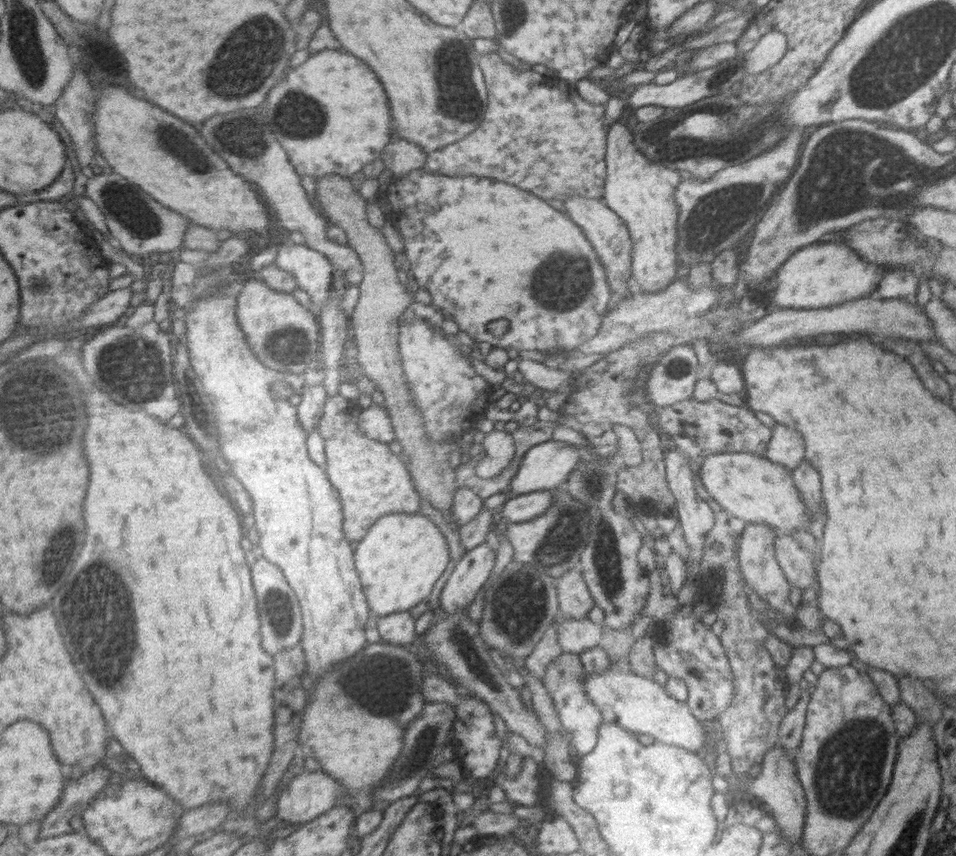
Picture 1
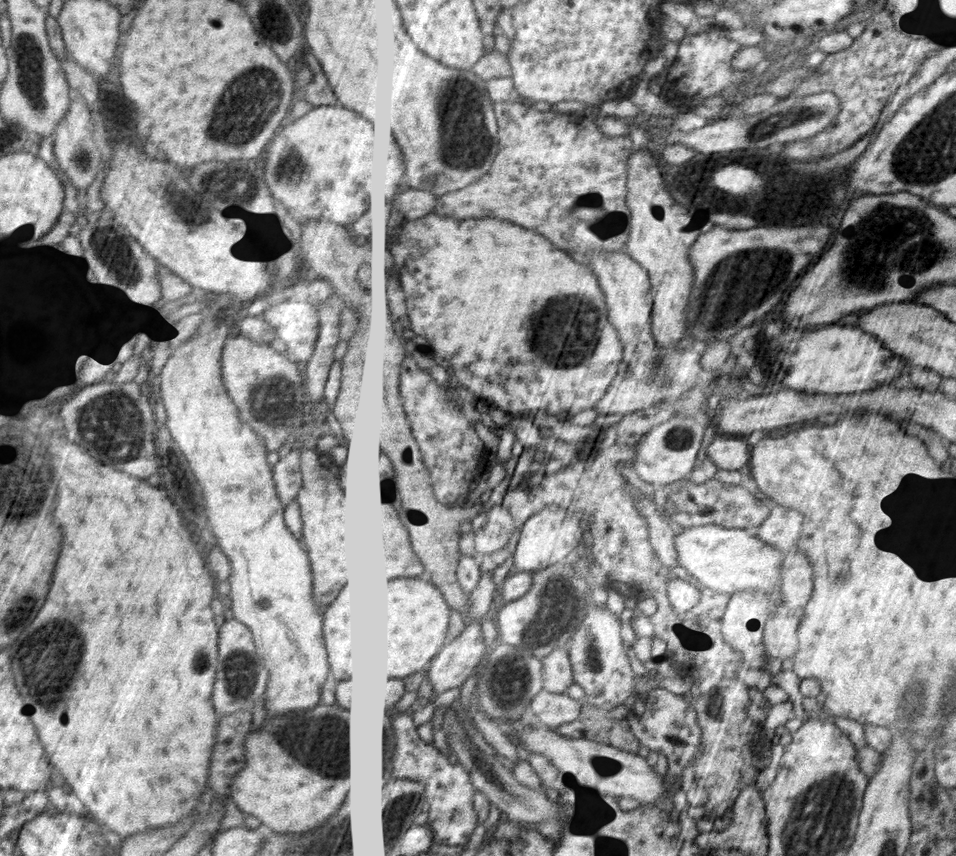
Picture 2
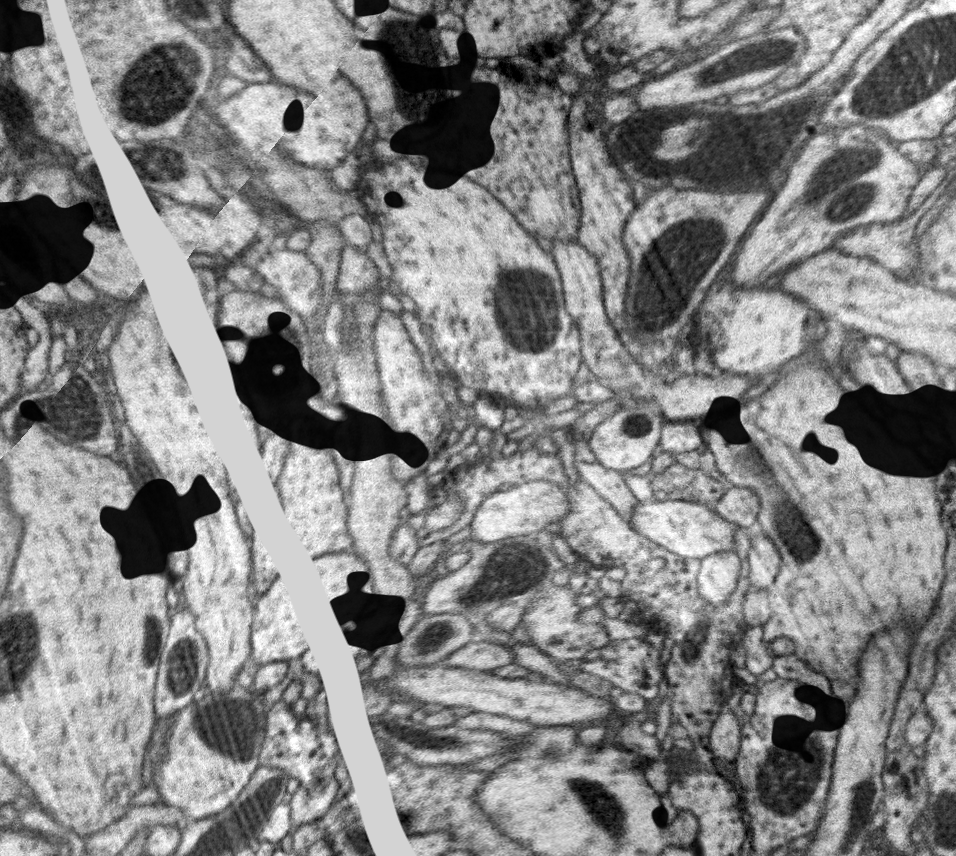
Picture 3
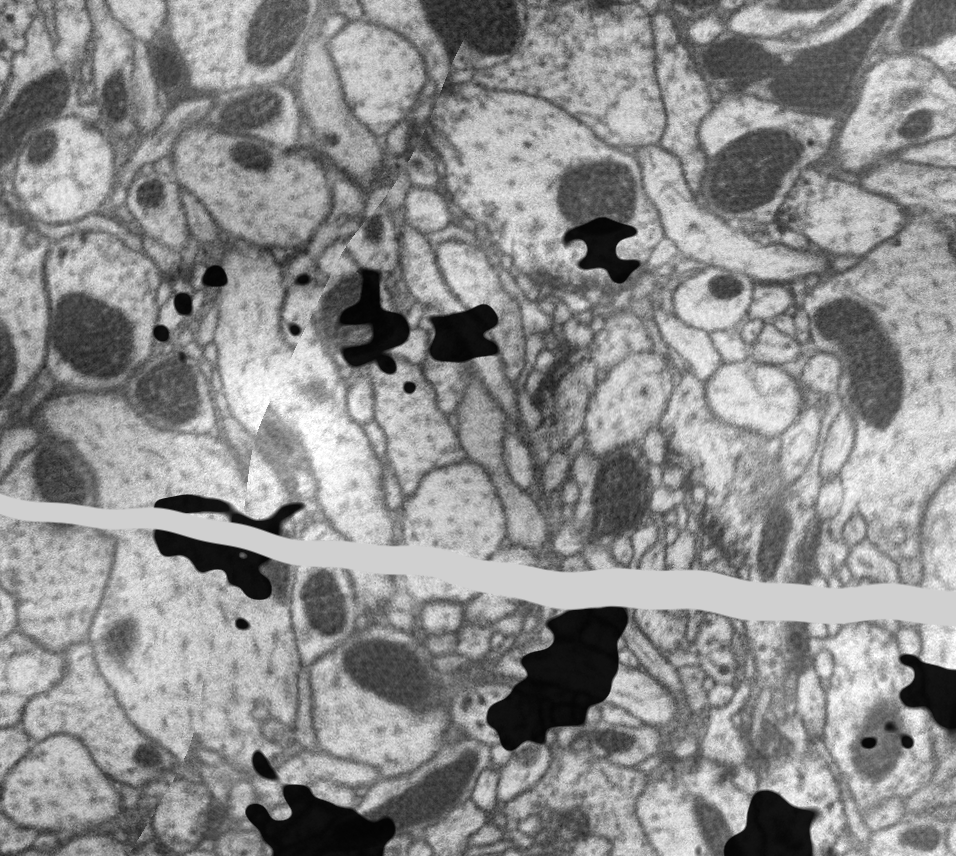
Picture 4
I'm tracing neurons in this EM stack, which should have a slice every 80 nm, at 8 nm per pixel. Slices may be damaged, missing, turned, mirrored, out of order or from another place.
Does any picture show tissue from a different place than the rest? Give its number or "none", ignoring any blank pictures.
none

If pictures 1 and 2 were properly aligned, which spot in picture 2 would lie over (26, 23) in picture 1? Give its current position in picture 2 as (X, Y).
(32, 61)

